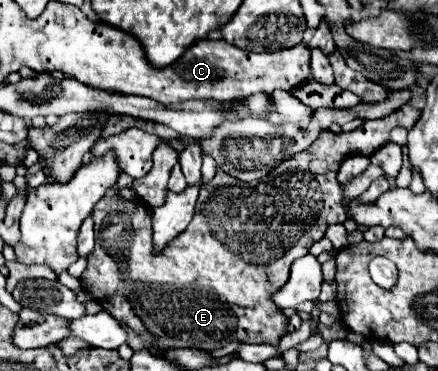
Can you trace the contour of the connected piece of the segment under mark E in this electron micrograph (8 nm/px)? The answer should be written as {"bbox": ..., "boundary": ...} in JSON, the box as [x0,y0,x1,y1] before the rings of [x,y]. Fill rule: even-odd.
{"bbox":[80,105,420,351],"boundary":[[[404,105],[400,111],[384,119],[366,121],[364,127],[358,127],[352,133],[336,135],[332,131],[324,131],[304,153],[296,153],[294,157],[272,169],[270,177],[254,183],[244,183],[224,171],[218,171],[210,183],[202,185],[196,213],[188,229],[178,235],[176,241],[172,241],[160,255],[152,255],[152,215],[148,205],[144,205],[142,201],[118,199],[116,187],[112,187],[106,197],[94,207],[92,215],[96,223],[96,247],[88,255],[88,267],[82,273],[80,281],[96,301],[122,291],[132,303],[136,315],[144,319],[148,331],[166,347],[214,351],[222,349],[230,341],[278,345],[288,331],[288,317],[280,307],[274,305],[272,295],[286,285],[292,261],[306,255],[310,251],[310,245],[324,237],[328,225],[344,223],[348,219],[348,213],[344,211],[342,189],[336,181],[340,163],[346,159],[346,155],[364,153],[366,157],[370,157],[370,153],[376,153],[376,149],[380,149],[384,141],[390,141],[390,131],[394,127],[400,125],[410,131],[418,119],[420,107]]]}

